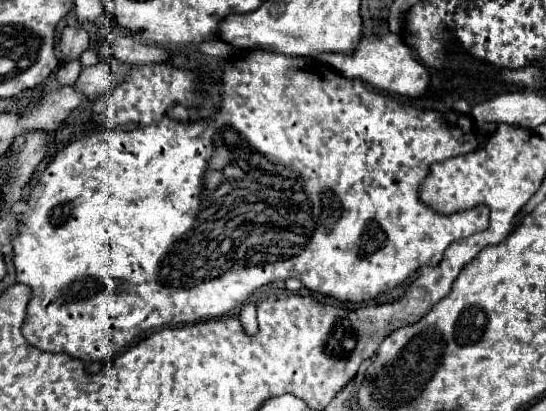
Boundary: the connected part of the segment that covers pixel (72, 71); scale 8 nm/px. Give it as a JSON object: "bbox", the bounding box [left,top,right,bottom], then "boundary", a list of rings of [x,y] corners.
{"bbox":[57,59,81,85],"boundary":[[[67,59],[61,65],[61,69],[57,71],[57,81],[63,83],[63,85],[73,85],[75,79],[77,79],[77,75],[79,75],[79,71],[81,71],[79,59]]]}

